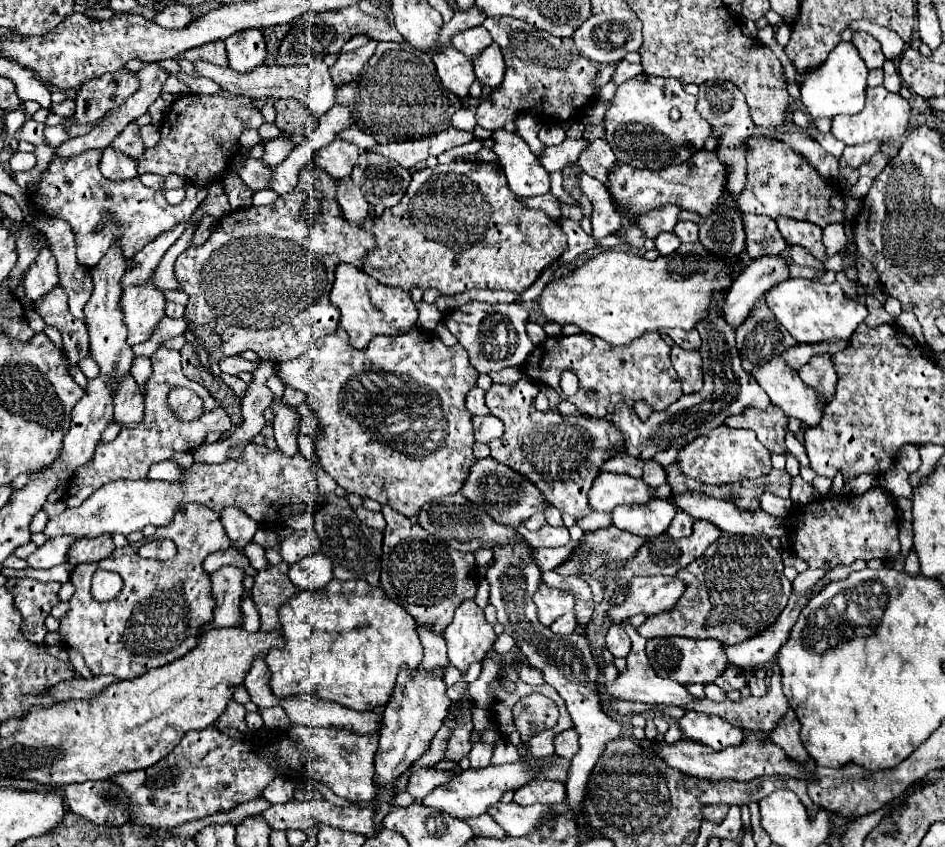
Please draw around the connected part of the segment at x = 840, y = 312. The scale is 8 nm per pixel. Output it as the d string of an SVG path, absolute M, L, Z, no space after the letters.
M805 279L783 281L769 289L767 305L797 343L821 343L829 339L849 341L859 323L863 323L867 317L867 307L859 301L849 301L837 281L831 285L821 285L817 281Z

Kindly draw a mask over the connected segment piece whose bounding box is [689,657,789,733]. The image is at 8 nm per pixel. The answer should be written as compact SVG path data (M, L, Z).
M777 657L771 661L773 663L773 677L771 677L771 685L765 697L747 697L743 699L743 707L741 707L741 699L739 701L709 701L707 697L697 697L697 701L693 701L693 705L689 705L689 711L699 711L699 713L707 713L707 715L719 715L721 719L729 721L735 727L741 727L745 731L773 731L773 727L781 721L781 717L787 713L789 705L787 705L787 697L781 691L781 679L779 679L779 667L777 667Z

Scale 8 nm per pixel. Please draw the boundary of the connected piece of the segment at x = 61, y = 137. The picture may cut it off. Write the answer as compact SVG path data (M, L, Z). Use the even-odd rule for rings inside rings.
M67 117L67 123L65 125L57 125L57 127L49 127L45 125L43 129L43 135L45 135L45 143L51 145L51 147L59 147L61 143L65 143L69 137L67 137L67 127L73 123L73 117Z

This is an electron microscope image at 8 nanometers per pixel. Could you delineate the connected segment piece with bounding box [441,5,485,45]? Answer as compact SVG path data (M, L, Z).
M473 5L469 11L457 9L455 15L453 15L453 19L451 19L449 23L443 23L441 43L447 45L455 33L461 33L461 31L465 31L465 29L477 27L477 25L483 23L483 19L485 19L485 13L481 13L481 9L477 9L475 5Z

